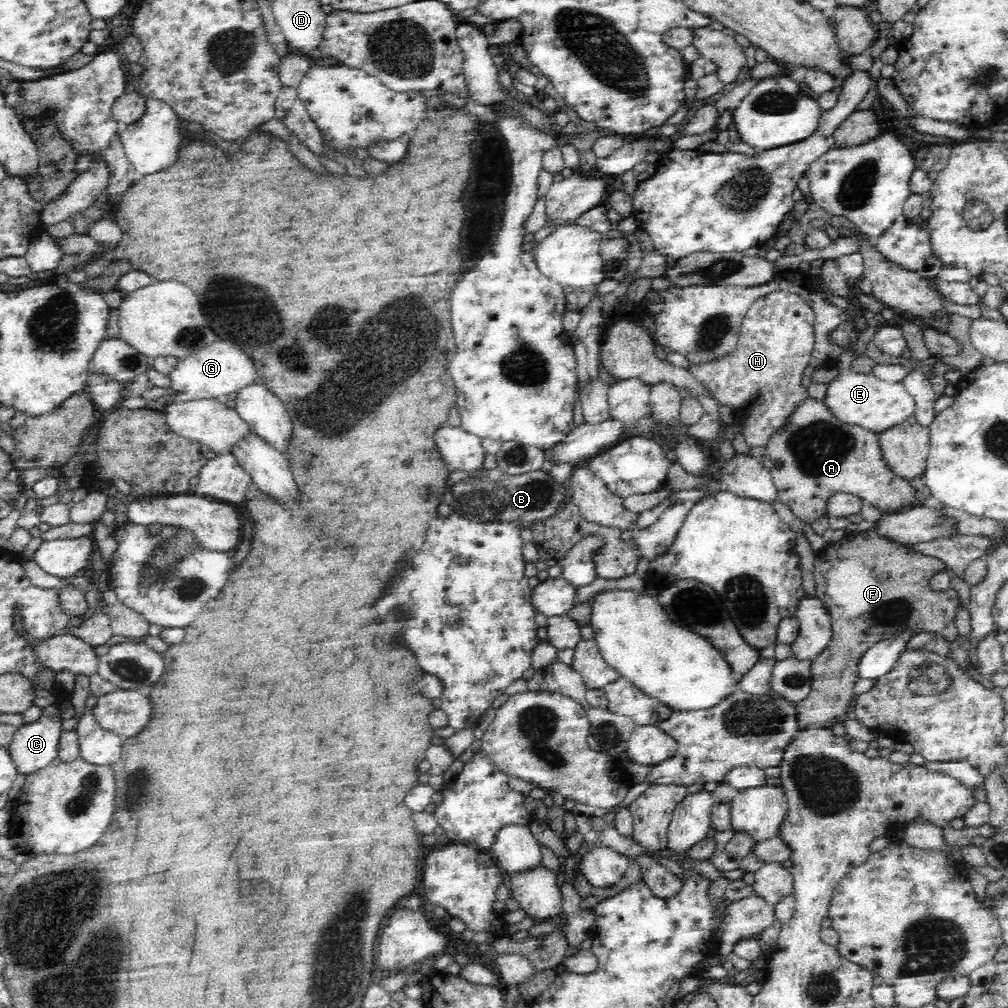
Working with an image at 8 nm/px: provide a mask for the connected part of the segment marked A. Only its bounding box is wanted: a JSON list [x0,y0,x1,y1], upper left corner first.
[761,397,917,524]

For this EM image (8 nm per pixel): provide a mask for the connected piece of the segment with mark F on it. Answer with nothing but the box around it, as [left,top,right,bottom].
[796,529,960,731]

